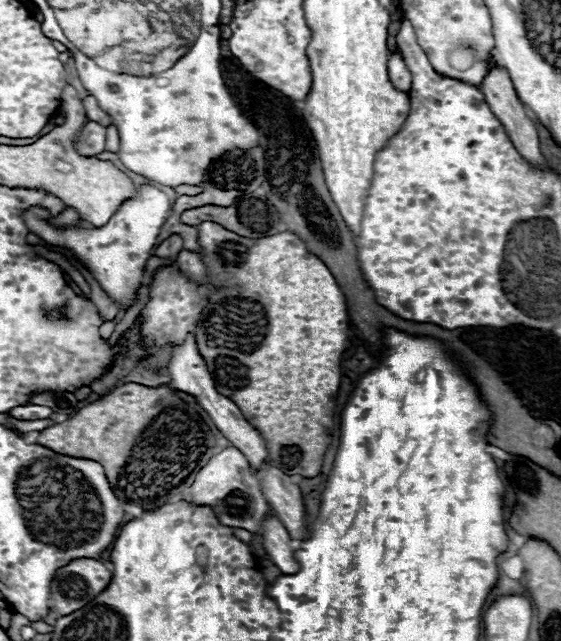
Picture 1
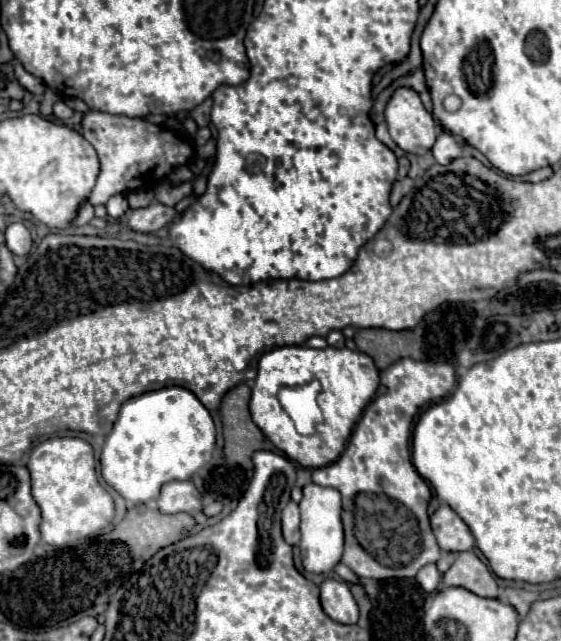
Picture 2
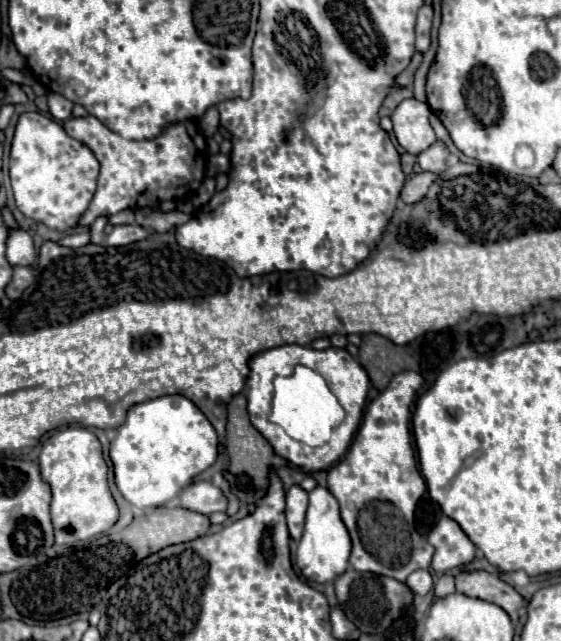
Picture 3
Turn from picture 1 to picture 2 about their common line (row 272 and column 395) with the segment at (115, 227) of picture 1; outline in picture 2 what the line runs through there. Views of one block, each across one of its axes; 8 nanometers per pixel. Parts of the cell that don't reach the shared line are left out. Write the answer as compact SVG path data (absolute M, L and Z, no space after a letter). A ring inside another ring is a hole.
M410 88L394 92L386 106L386 122L392 140L410 154L428 154L434 140L436 128L432 116L422 106L420 96Z

